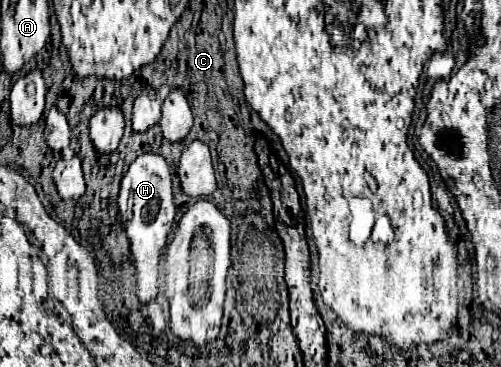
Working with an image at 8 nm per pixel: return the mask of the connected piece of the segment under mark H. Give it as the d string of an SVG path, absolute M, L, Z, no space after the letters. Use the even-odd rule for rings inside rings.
M141 154L131 162L129 170L121 180L119 190L121 220L125 234L131 244L131 256L137 268L137 298L147 304L157 296L157 270L159 256L167 244L167 234L175 220L175 204L171 194L171 172L169 164L161 154Z

